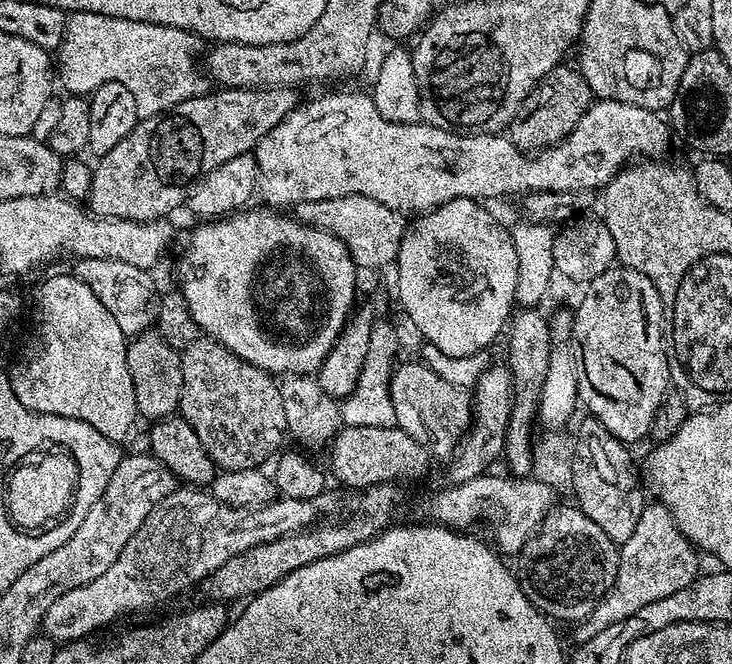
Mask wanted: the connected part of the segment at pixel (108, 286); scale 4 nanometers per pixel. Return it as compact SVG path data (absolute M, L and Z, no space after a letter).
M80 258L75 261L74 275L85 280L98 294L98 302L114 314L114 322L118 322L118 330L126 338L140 336L155 325L160 309L161 289L156 289L153 273L147 268L132 266L130 262L118 262L114 258Z

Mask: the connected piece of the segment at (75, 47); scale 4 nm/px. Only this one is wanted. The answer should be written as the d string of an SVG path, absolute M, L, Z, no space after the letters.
M73 12L68 16L66 34L58 49L58 84L59 87L61 84L68 94L90 94L95 88L102 86L102 82L122 82L122 86L126 86L126 90L134 94L134 102L141 118L157 116L160 112L175 110L178 102L203 96L209 91L209 77L202 71L201 65L200 68L196 65L200 47L200 37L174 26L134 22L121 16L110 18L93 12Z

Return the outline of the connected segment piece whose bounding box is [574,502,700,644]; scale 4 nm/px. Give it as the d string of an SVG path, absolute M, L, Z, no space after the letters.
M659 502L645 503L642 518L638 518L638 526L640 528L634 530L634 534L630 534L630 538L626 538L624 544L619 545L620 561L618 562L618 574L614 578L614 586L610 586L608 595L589 616L575 625L576 638L574 640L576 644L584 644L590 638L602 634L602 630L615 624L621 624L626 618L637 616L646 606L650 606L654 602L662 602L662 598L668 598L675 591L682 590L683 586L688 586L699 575L699 553L695 545L692 545L681 534L679 525L664 504Z

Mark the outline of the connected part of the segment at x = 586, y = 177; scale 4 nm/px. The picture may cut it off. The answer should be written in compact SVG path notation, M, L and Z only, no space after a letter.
M336 92L333 96L320 96L308 105L297 106L254 149L260 166L259 191L272 206L295 206L301 200L329 200L343 196L365 196L390 206L401 214L431 212L458 198L489 202L495 196L508 196L511 192L572 192L576 188L603 189L629 162L637 158L660 158L668 148L672 136L668 133L665 117L638 106L617 100L597 99L588 107L578 126L560 144L529 155L514 147L504 134L469 136L462 132L447 132L433 124L399 124L378 114L371 95L360 92Z

